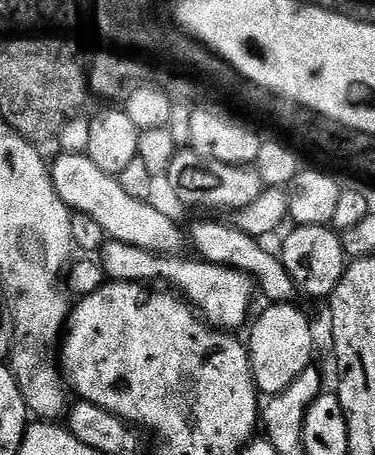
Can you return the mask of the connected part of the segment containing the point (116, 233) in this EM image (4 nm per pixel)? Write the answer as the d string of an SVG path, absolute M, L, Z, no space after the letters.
M64 153L56 162L51 162L50 168L58 195L69 209L90 215L90 219L102 227L105 238L161 255L179 254L183 250L180 248L186 245L185 230L183 233L162 210L155 209L152 201L130 199L130 195L122 191L119 180L101 171L84 153Z

